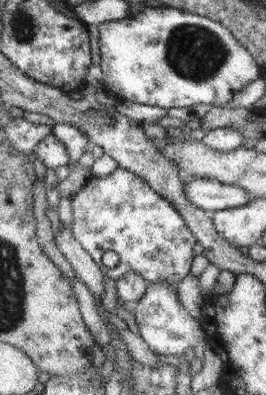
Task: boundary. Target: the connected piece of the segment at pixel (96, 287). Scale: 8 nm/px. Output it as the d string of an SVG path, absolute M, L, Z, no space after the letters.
M63 226L55 236L58 249L71 263L75 275L88 287L90 292L100 300L104 297L104 274L93 257L76 241L70 226Z

